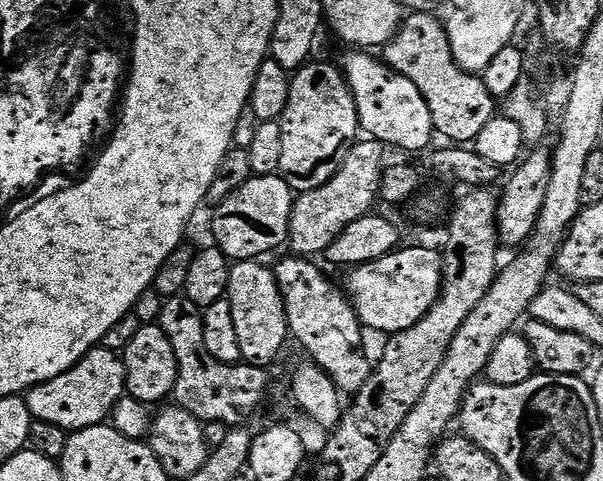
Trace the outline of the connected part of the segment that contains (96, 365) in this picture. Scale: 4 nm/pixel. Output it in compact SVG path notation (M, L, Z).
M100 346L85 354L85 358L81 358L77 366L65 370L65 374L57 374L57 378L33 386L25 399L32 421L53 422L53 426L61 426L70 434L104 423L125 395L126 386L122 355Z

